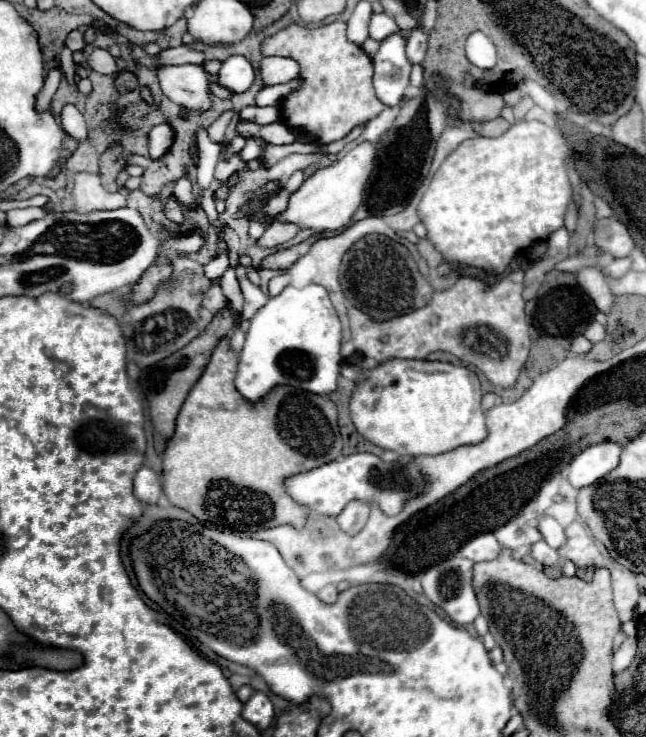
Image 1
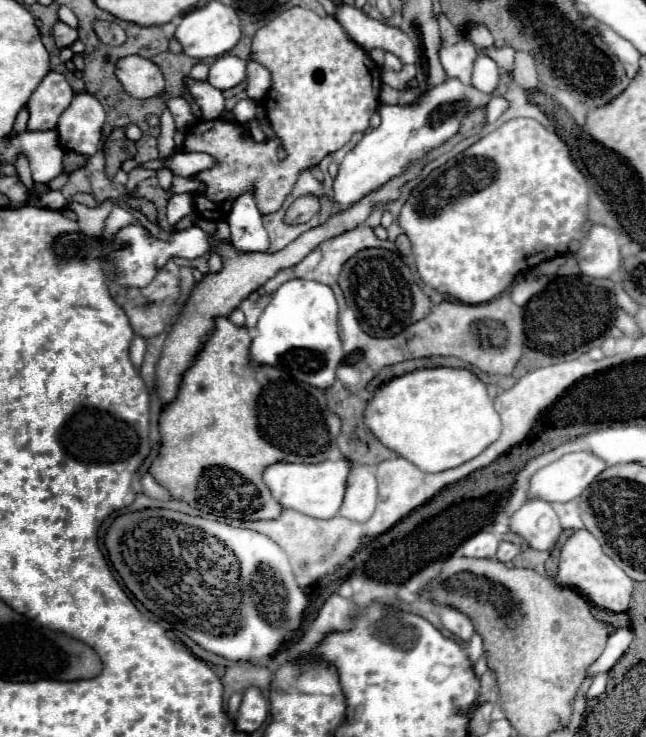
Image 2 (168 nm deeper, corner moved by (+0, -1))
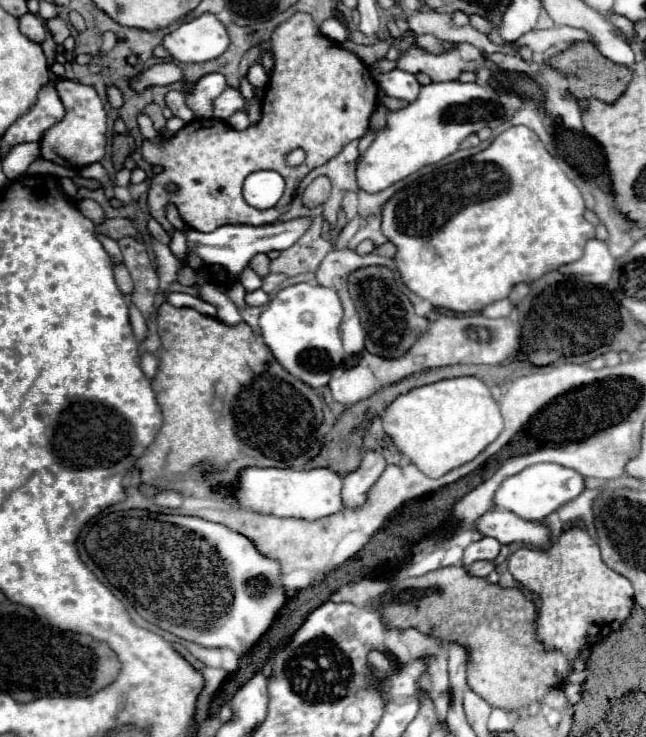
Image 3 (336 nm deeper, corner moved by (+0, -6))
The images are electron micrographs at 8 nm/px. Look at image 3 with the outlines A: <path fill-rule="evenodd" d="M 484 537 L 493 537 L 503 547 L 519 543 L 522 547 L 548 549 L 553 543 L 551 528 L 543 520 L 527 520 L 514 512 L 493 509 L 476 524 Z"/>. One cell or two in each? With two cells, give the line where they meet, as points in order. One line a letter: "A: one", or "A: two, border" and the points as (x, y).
A: one

